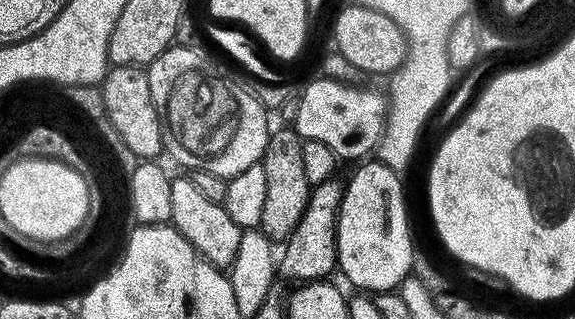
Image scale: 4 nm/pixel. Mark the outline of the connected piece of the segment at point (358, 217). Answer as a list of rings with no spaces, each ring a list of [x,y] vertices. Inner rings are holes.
[[[379,159],[366,160],[364,163],[358,164],[356,168],[357,167],[358,169],[353,173],[353,178],[351,178],[350,181],[346,180],[344,182],[345,194],[341,200],[339,215],[337,216],[337,269],[339,270],[339,273],[342,273],[342,275],[357,288],[354,290],[368,291],[373,295],[387,293],[396,290],[401,282],[412,274],[412,253],[415,250],[415,244],[413,244],[412,235],[409,234],[409,213],[405,210],[405,193],[401,190],[400,179],[397,178],[400,177],[398,170],[387,167]]]

